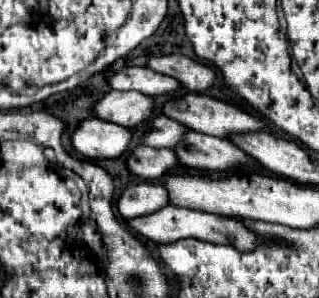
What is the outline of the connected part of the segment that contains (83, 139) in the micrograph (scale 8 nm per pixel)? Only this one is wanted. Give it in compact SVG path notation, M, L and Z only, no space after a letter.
M95 117L79 123L71 143L75 151L87 159L115 159L129 149L131 139L133 131L129 127L119 127L117 123Z

